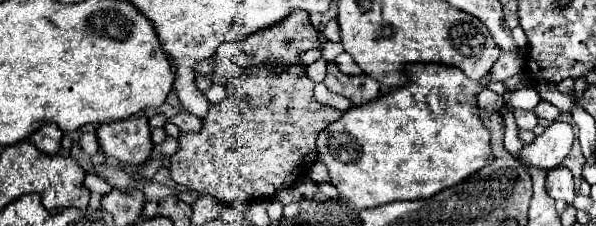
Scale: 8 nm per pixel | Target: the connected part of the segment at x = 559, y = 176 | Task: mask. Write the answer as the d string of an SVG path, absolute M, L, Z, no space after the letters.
M555 168L547 174L545 190L551 198L567 198L567 202L573 202L575 190L573 190L573 176L567 168Z

